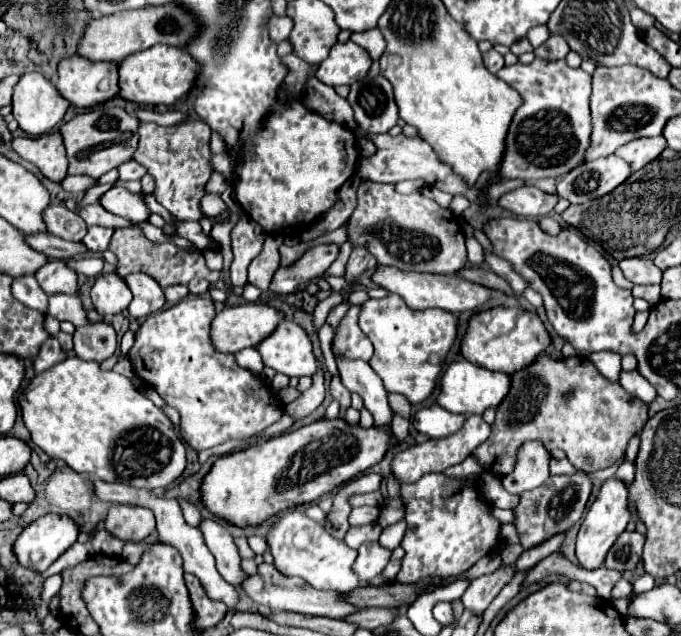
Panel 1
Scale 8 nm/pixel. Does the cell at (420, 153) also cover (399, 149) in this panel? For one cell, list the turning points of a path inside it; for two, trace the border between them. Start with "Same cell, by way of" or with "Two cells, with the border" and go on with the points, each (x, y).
Same cell, by way of (411, 157)

